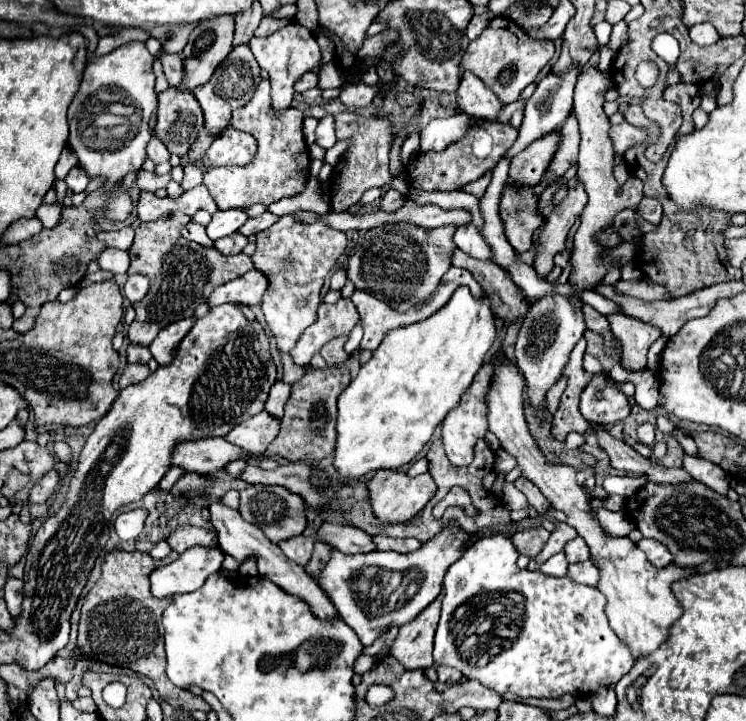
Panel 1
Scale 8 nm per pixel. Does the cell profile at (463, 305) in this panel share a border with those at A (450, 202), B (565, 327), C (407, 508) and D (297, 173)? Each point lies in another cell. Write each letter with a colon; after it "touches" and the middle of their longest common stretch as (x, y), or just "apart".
A: apart
B: apart
C: touches (383, 469)
D: apart

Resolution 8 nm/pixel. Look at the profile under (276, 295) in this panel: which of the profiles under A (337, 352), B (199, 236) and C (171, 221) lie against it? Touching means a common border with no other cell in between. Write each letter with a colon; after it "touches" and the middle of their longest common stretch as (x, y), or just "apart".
A: apart
B: apart
C: touches (252, 263)

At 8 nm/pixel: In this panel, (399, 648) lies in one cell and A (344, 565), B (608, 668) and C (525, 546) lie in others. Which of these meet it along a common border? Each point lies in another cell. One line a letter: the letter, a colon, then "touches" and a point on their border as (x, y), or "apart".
A: touches (420, 611)
B: touches (436, 627)
C: apart

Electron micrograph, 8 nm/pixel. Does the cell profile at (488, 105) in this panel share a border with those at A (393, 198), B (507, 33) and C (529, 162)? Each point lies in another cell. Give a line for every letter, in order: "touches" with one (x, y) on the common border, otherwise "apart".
A: apart
B: touches (485, 85)
C: apart

